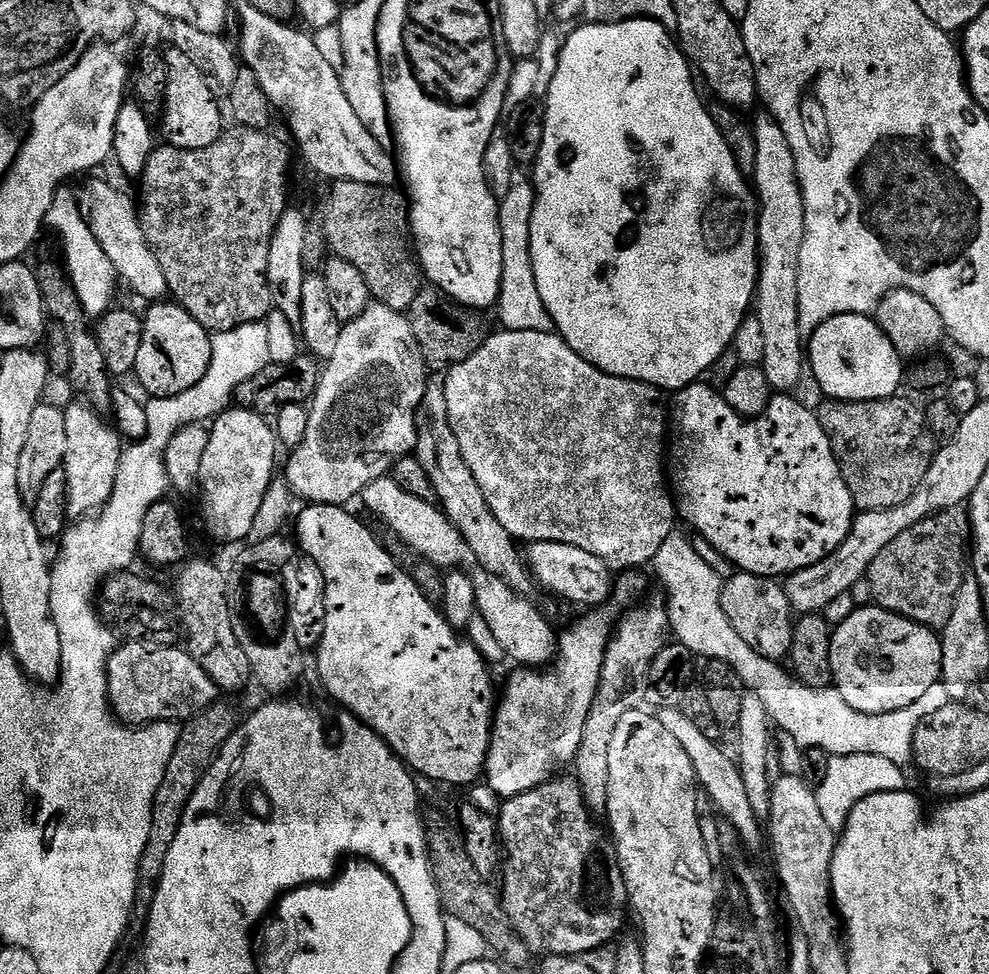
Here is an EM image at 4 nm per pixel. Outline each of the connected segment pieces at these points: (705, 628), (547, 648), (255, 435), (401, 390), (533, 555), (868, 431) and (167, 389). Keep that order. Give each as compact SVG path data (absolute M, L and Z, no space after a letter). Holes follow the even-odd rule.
M680 534L666 538L666 542L662 542L662 546L658 546L658 554L650 564L651 567L656 567L656 576L660 579L665 594L668 595L666 607L671 635L697 657L721 660L734 666L734 670L738 670L738 678L742 678L745 689L751 695L756 696L758 702L762 702L773 725L779 731L781 728L790 739L797 740L801 744L801 749L820 747L828 752L829 756L874 754L898 765L908 766L914 760L916 731L919 730L926 718L930 718L930 714L938 714L938 710L942 710L942 706L950 703L946 686L941 682L930 686L930 690L926 690L926 694L922 694L922 698L918 698L918 702L913 702L910 706L902 706L902 710L894 710L890 714L862 714L858 710L854 710L854 706L846 706L846 698L842 698L842 694L838 694L835 686L826 688L806 686L801 680L796 679L795 675L783 663L758 654L753 648L746 646L746 642L742 642L738 630L734 630L734 626L730 626L730 618L726 618L726 614L722 610L722 602L720 601L722 577L714 570L710 570L710 566L706 566L706 562L702 562L702 558L698 558L696 547L691 539L688 541Z
M473 571L471 578L476 591L476 611L482 618L486 618L486 626L490 626L494 638L498 638L505 657L509 661L517 660L517 665L533 670L539 669L539 664L551 665L558 636L555 631L552 633L547 620L531 604L533 601L521 596L502 578L489 572Z
M239 406L225 409L216 417L209 431L198 476L202 514L210 537L226 544L248 538L262 500L276 476L276 452L276 432L265 417Z
M373 302L361 316L347 321L334 354L323 365L320 385L310 401L306 438L291 449L289 456L292 457L282 473L293 497L308 504L351 505L351 500L355 496L357 499L370 482L385 479L394 464L413 455L418 438L416 418L422 412L424 395L430 383L428 375L430 372L424 363L418 338L414 338L414 330L410 330L405 313Z
M537 540L529 543L526 548L526 563L532 579L548 592L569 600L572 604L585 604L588 610L597 606L604 606L614 592L613 569L602 559L594 554L586 554L578 546L570 546L562 542L542 542ZM528 548L528 552L527 552Z
M897 394L885 400L833 400L825 399L824 405L818 408L822 430L830 438L830 446L840 463L842 478L850 490L852 500L860 512L886 510L902 506L914 490L926 478L926 470L932 464L934 455L934 437L928 430L928 421L923 407L919 408L912 400L903 400Z
M156 302L151 305L148 313L143 313L144 329L142 330L142 347L138 349L138 362L134 373L135 379L140 379L140 384L152 398L161 396L177 396L190 386L198 386L210 366L212 357L212 336L189 312L175 302Z

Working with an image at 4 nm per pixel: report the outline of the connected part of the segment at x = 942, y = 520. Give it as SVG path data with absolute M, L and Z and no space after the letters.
M952 514L928 516L918 526L910 526L910 530L902 530L878 558L868 568L866 587L874 601L875 607L884 608L887 612L898 614L907 620L918 622L933 630L943 630L946 622L950 622L950 614L954 614L954 598L962 582L966 578L966 540L960 537L960 528Z

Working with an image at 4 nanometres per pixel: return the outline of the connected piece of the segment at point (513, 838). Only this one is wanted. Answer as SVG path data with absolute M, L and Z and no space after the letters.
M553 778L548 780L542 786L530 790L526 794L518 794L499 805L498 831L502 845L502 881L504 880L502 899L506 914L512 923L512 928L522 938L522 942L528 948L529 953L536 954L536 952L541 952L541 957L544 958L549 956L575 956L580 958L585 955L583 952L592 952L595 948L600 948L603 944L610 943L612 939L615 941L621 935L619 932L624 928L624 915L629 915L630 905L628 902L628 891L624 885L624 876L620 873L620 865L615 855L613 855L614 848L610 843L609 837L606 835L605 829L603 827L600 829L592 821L595 820L593 813L588 811L588 803L584 800L580 785L576 783L575 779L560 779Z

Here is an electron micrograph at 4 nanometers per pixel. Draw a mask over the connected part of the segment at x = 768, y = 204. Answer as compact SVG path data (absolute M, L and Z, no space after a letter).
M761 116L752 126L757 157L750 177L758 201L756 229L760 247L754 318L762 326L762 367L768 385L777 393L788 394L806 376L806 344L802 339L798 314L798 270L804 237L804 195L800 189L796 159L782 128L771 116Z

